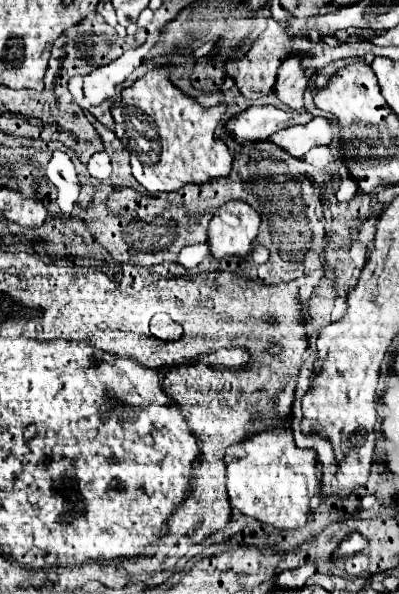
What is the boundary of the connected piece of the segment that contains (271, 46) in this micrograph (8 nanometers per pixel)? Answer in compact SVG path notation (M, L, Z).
M266 17L266 23L268 25L266 25L264 33L250 45L250 49L242 57L232 57L226 61L226 75L230 75L236 81L238 89L248 99L258 99L272 91L280 63L286 57L290 57L292 53L304 53L302 57L306 59L308 69L322 69L340 59L358 57L358 41L345 42L340 47L330 47L324 41L312 41L308 35L292 33L288 27L288 21L278 21L274 17Z

